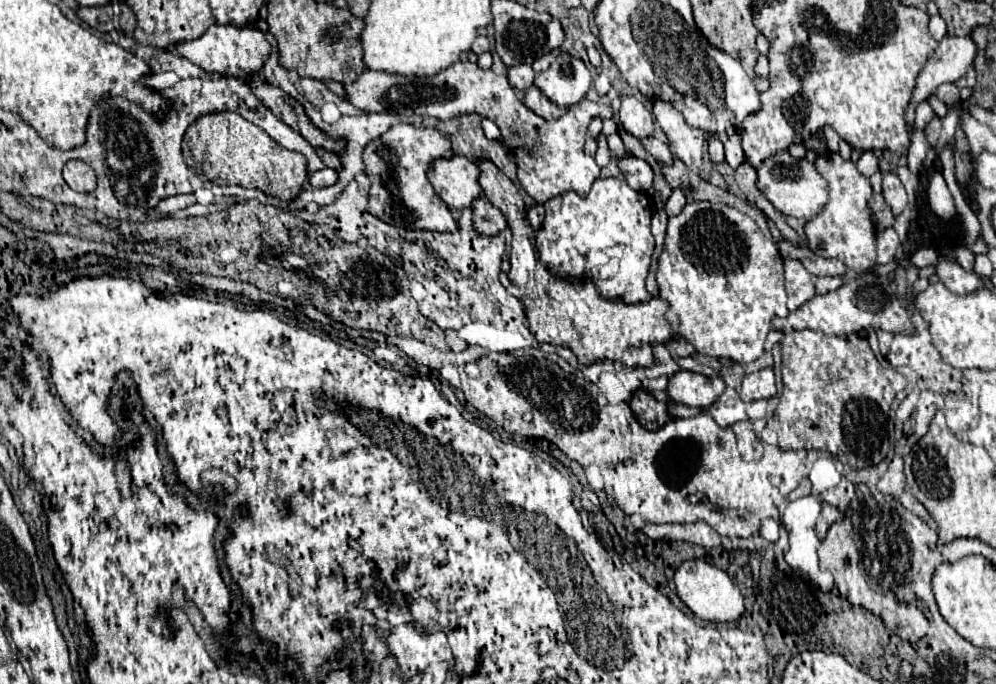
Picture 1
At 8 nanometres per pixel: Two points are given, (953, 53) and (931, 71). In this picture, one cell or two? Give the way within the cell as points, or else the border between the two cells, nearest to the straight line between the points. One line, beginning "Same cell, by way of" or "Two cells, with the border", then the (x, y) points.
Same cell, by way of (945, 65)

